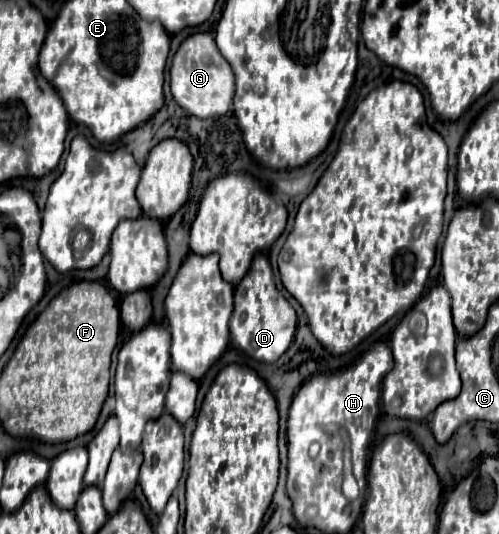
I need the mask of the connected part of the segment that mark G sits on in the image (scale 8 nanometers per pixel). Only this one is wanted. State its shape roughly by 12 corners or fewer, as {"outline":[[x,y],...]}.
{"outline":[[211,33],[171,63],[171,93],[195,117],[231,109],[233,71]]}

